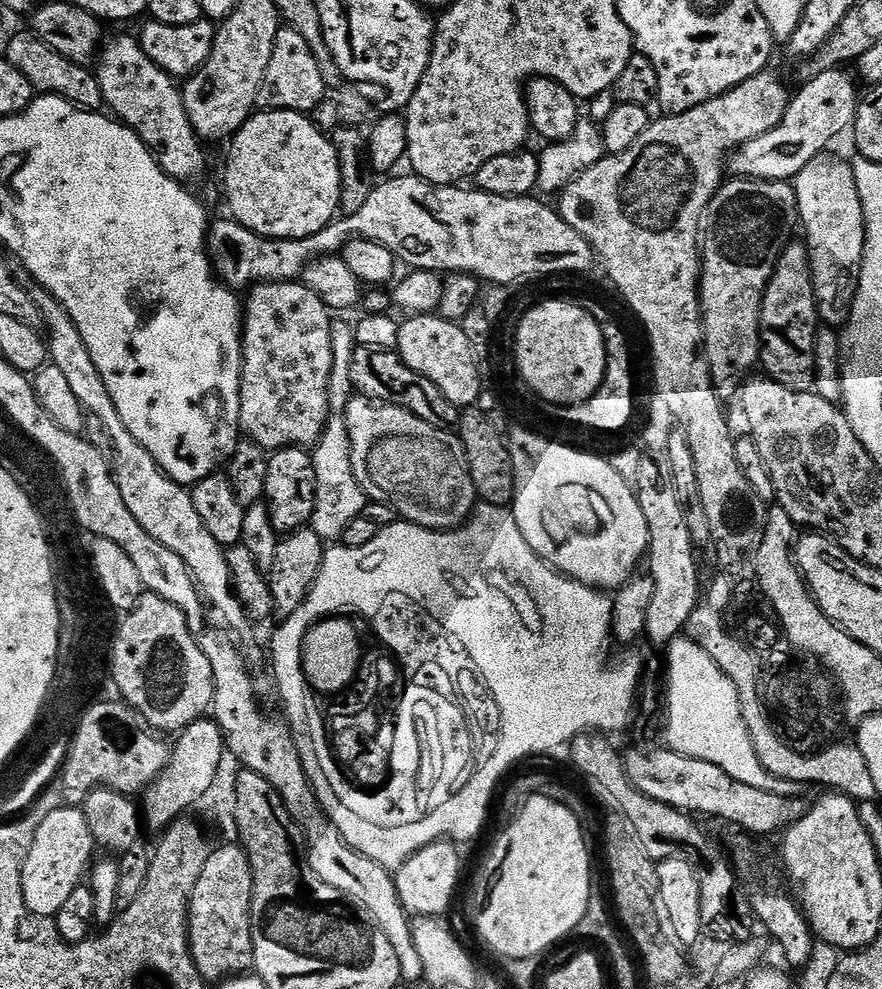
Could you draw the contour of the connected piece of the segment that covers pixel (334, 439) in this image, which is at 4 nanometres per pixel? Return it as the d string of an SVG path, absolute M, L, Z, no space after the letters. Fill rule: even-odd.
M337 366L332 370L332 391L328 397L328 424L320 439L311 449L316 475L316 505L310 526L325 542L332 542L344 535L344 529L354 518L365 515L366 497L358 478L354 478L354 466L350 462L350 434L346 430L346 410L354 389L348 382L347 371Z

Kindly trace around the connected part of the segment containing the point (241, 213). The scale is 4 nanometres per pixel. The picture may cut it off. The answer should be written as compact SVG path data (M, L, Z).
M260 110L249 116L247 122L236 131L236 135L231 137L230 145L232 149L228 152L228 165L224 168L224 196L228 199L228 208L231 219L236 220L242 226L246 226L252 232L257 232L260 236L267 236L270 240L301 240L310 238L318 234L337 219L340 212L340 167L338 166L338 154L334 150L331 139L327 135L323 136L309 117L303 112L273 112L271 110Z

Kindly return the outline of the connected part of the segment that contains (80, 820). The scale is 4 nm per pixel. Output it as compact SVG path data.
M59 806L53 812L43 813L38 835L34 838L34 846L30 854L26 854L26 862L22 865L22 894L26 906L39 916L55 917L58 910L74 890L81 887L83 878L93 863L92 848L94 841L90 834L90 826L86 826L83 811L76 806Z

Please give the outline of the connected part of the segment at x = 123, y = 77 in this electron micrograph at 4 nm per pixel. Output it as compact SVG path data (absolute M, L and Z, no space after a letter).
M135 35L110 40L103 45L98 56L100 65L95 65L94 71L102 86L105 105L112 107L111 115L140 135L160 169L170 178L181 182L198 179L208 168L208 156L186 114L181 85L150 62Z

